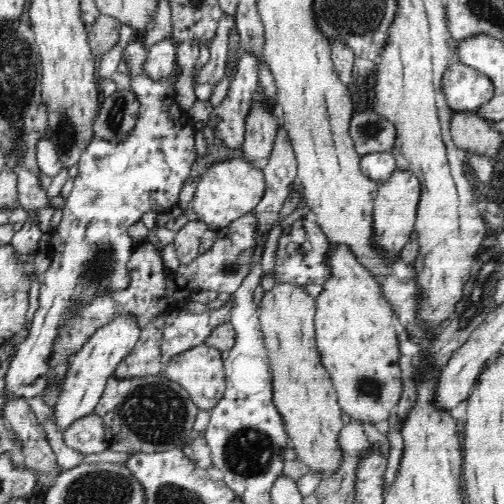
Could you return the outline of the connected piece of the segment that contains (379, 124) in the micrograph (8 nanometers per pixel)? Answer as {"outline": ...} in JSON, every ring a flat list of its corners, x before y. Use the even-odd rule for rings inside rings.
{"outline":[[369,109,352,115,349,131,360,157,371,153,390,152,397,135,395,126,387,118]]}

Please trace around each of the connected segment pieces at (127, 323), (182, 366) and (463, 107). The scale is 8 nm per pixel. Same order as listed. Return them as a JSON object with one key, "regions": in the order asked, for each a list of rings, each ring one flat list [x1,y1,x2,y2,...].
{"regions":[[[120,314,106,326,98,328,90,336,90,340,82,346,82,350,74,354,68,366,66,378,63,380,63,389,53,408,54,421,60,430,66,430,78,418,84,418,94,412,109,376,113,375,120,361,132,352,140,335,141,329,137,327,135,316]],[[206,344,200,345,182,354,176,354,164,364,162,376,174,381,188,391,194,404,201,410,210,411,218,404,226,390,226,373,220,351]],[[464,64,450,65,443,75,443,94,453,112,476,112,496,95,486,74]]]}

